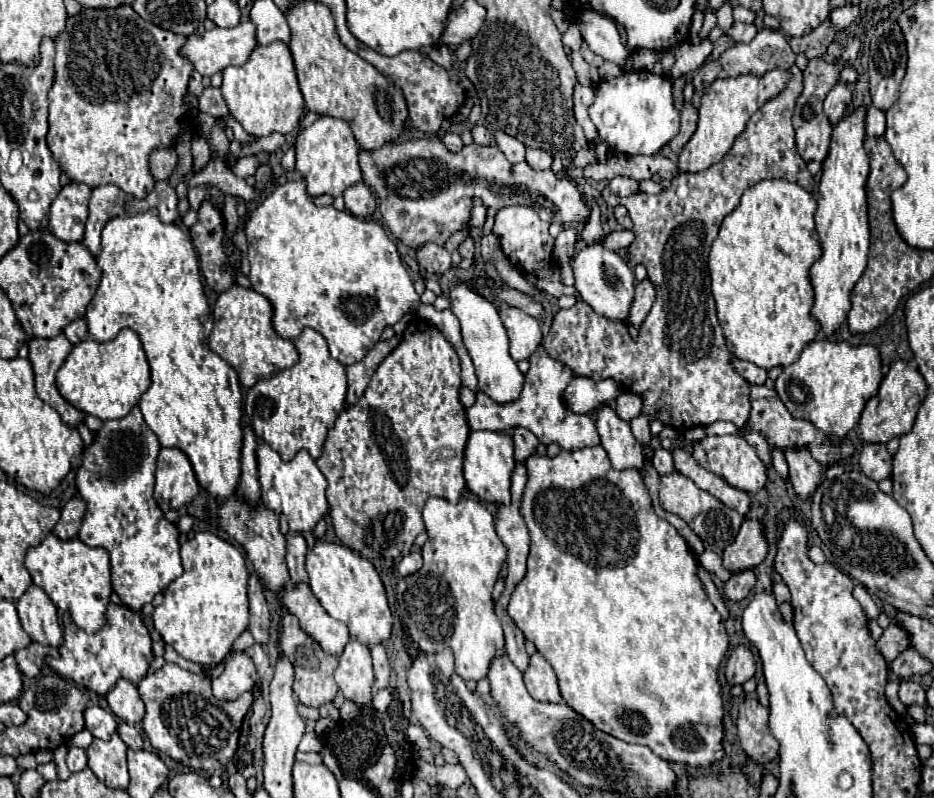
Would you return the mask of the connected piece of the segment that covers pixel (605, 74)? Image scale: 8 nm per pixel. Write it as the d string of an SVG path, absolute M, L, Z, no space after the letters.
M605 61L603 65L599 68L599 74L601 79L609 79L610 77L617 77L623 72L623 69L612 63L611 61Z

